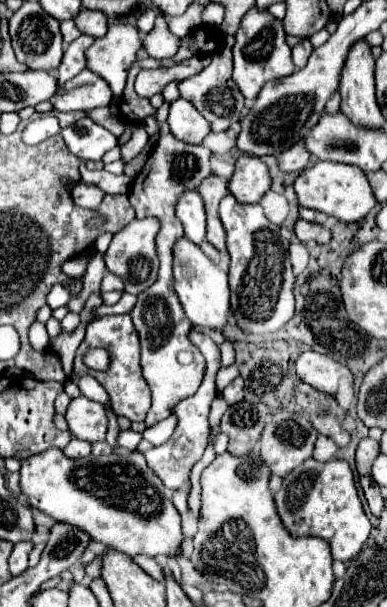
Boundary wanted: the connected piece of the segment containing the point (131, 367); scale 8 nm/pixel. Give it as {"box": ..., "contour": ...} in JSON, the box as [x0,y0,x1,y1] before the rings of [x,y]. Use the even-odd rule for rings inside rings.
{"box":[74,314,150,422],"contour":[[[122,314],[122,316],[104,316],[104,318],[96,318],[86,326],[86,336],[76,352],[76,360],[74,360],[74,378],[82,376],[82,374],[90,374],[94,376],[104,390],[110,396],[112,408],[118,416],[126,416],[130,422],[142,422],[146,418],[146,412],[150,408],[150,390],[146,380],[142,378],[142,368],[140,368],[140,342],[138,342],[138,332],[130,320],[130,314]],[[90,348],[104,348],[110,354],[110,366],[108,370],[100,372],[100,370],[92,370],[84,364],[84,354]]]}

